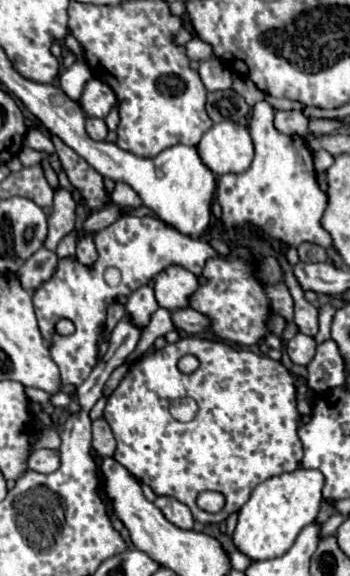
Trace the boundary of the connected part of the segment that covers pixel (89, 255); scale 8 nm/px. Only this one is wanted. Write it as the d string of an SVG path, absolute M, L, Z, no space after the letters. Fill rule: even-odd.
M82 235L78 239L78 245L76 245L76 257L82 265L90 267L96 259L98 259L98 253L96 253L96 247L94 247L94 241L92 241L92 235Z

